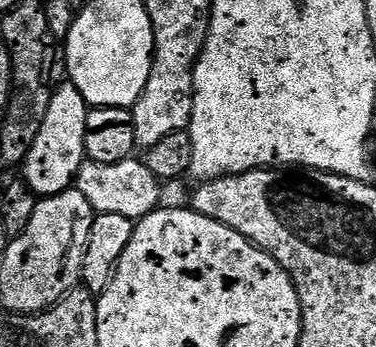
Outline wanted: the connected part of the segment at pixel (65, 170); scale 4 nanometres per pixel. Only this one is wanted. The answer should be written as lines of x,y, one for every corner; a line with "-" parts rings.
70,79
55,86
41,130
22,166
23,178
35,191
37,198
53,197
73,186
76,175
86,160
85,133
89,108
85,97

